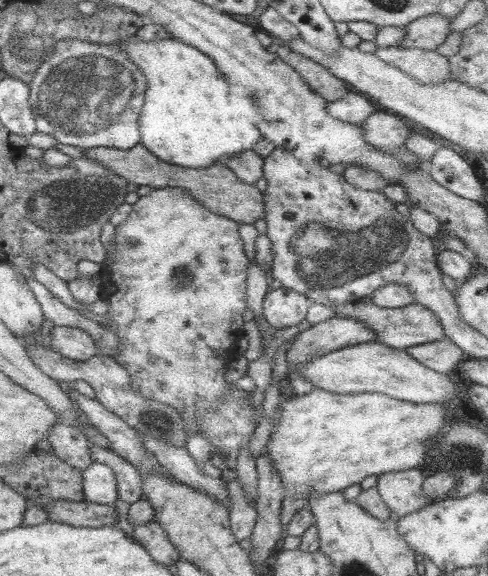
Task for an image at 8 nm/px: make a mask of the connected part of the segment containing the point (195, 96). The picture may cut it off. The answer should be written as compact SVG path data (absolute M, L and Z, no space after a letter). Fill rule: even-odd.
M136 35L117 48L128 53L130 62L140 67L146 77L147 87L145 101L139 114L139 131L141 144L160 160L170 164L190 168L204 168L243 150L253 150L253 146L264 140L259 129L259 119L263 117L263 107L260 106L256 92L234 80L234 76L222 74L215 62L193 46L174 40L156 40L156 42L140 42Z

